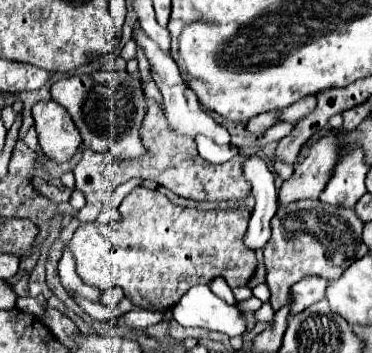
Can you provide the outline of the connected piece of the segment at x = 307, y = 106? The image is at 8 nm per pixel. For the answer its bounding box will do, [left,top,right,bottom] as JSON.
[279,95,317,121]

